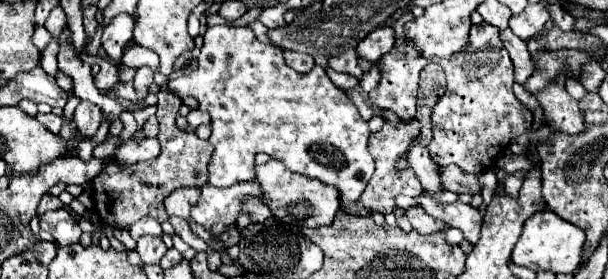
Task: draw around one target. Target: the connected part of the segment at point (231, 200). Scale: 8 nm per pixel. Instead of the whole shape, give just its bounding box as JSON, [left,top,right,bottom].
[191,180,267,234]

